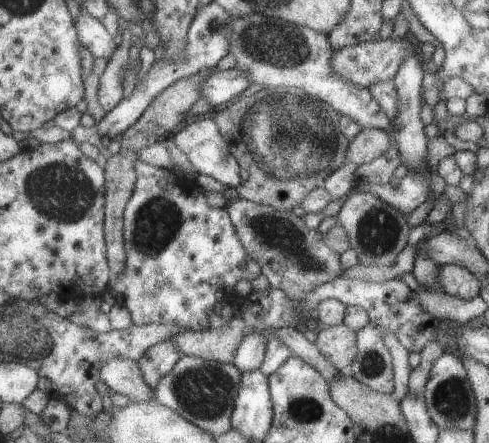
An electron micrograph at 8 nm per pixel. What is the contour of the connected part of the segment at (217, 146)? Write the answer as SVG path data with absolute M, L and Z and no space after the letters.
M213 114L190 120L182 129L176 131L172 139L188 154L190 162L198 173L212 176L228 188L242 187L244 182L240 177L241 165L232 155L229 143L222 135Z

